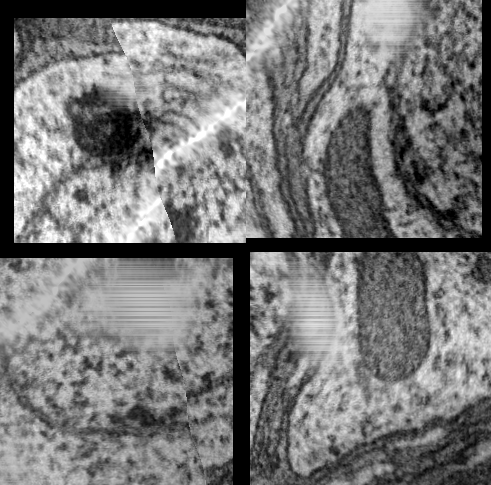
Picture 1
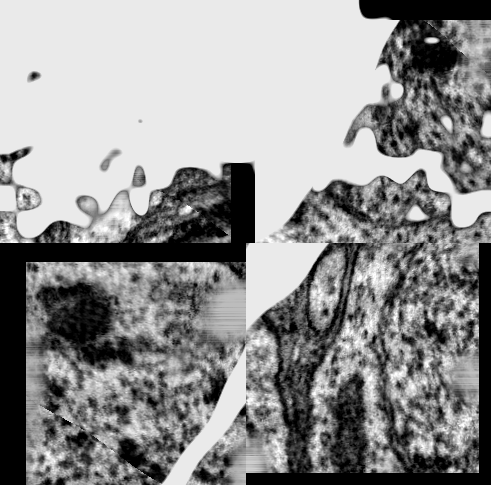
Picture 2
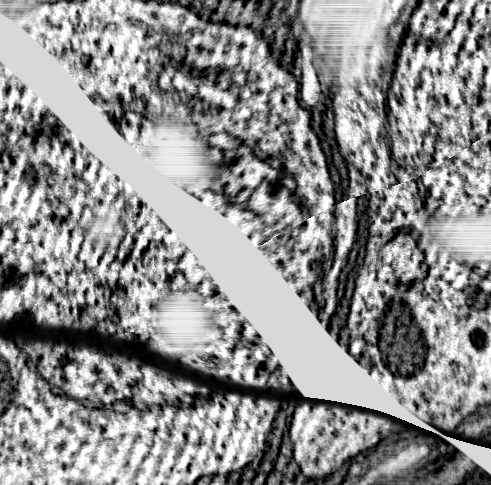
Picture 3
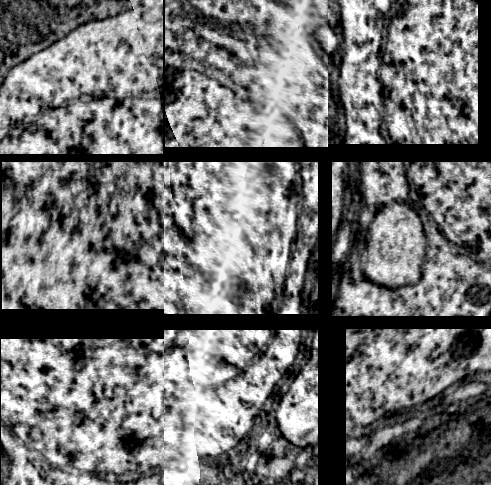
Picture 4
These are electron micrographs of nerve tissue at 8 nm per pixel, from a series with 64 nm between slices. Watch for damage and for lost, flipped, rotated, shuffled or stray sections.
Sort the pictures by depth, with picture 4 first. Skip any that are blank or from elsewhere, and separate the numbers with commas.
4, 3, 2, 1

